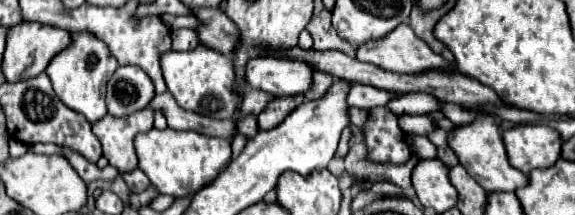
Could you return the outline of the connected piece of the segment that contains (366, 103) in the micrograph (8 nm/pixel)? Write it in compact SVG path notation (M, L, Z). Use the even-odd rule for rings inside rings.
M352 83L350 91L348 91L348 105L360 107L360 109L386 105L390 99L392 99L390 91L376 89L376 87L370 87L370 85L360 85L360 83Z

